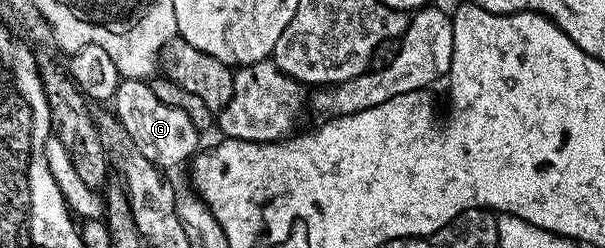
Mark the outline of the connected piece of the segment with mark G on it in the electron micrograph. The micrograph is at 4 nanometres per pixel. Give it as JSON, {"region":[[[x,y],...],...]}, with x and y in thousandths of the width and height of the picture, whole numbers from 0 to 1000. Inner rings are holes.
{"region":[[[197,323],[185,411],[185,452],[198,480],[205,528],[212,528],[212,560],[225,577],[225,609],[231,609],[238,641],[269,690],[283,690],[293,665],[306,669],[329,613],[331,524],[304,448],[298,448],[298,431],[278,431],[278,415],[264,415],[240,323],[215,323],[221,327]]]}

